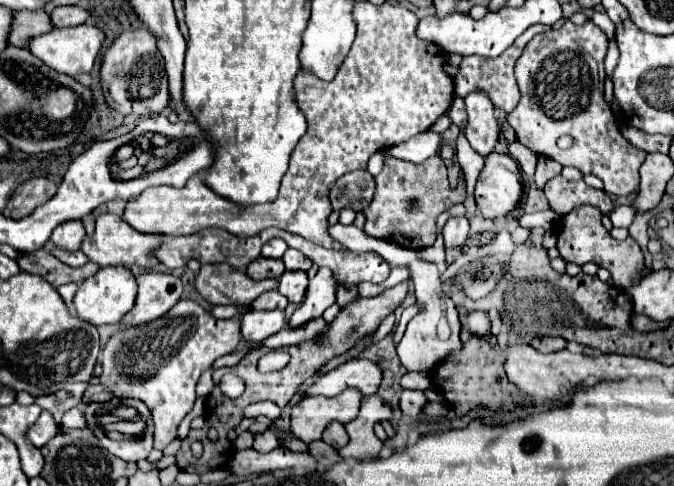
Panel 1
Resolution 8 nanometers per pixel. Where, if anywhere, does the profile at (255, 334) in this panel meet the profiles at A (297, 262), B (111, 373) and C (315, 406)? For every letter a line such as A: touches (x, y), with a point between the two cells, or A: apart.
A: apart
B: touches (240, 325)
C: apart

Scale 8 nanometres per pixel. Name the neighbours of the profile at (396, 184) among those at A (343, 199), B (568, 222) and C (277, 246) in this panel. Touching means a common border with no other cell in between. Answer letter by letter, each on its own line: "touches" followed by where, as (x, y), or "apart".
A: touches (373, 194)
B: apart
C: apart

